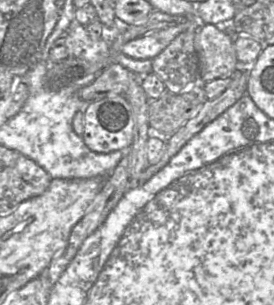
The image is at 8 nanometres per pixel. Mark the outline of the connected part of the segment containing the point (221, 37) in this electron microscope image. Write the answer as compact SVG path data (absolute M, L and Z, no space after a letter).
M201 24L195 35L200 76L204 82L227 77L238 70L234 38L213 24Z

